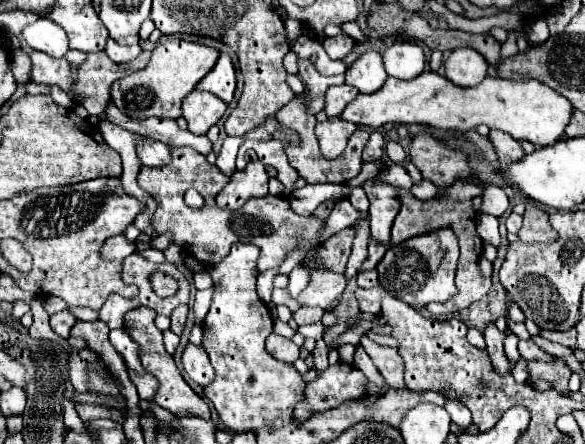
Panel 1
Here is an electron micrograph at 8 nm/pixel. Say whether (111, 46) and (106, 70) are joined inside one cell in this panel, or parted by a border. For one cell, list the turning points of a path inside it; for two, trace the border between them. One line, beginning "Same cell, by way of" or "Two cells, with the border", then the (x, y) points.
Two cells, with the border (104, 51), (108, 55), (109, 60), (117, 64), (128, 64), (130, 61), (137, 59), (138, 55), (143, 51)

